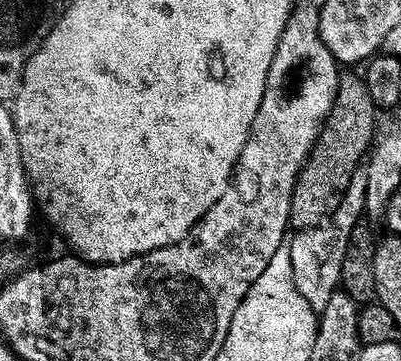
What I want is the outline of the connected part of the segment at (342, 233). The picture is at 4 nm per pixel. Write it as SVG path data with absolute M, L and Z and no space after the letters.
M358 171L351 179L339 207L333 213L331 223L316 225L313 229L296 230L288 238L295 287L299 287L299 295L303 295L303 299L307 299L307 303L311 303L313 309L320 311L323 307L327 307L327 299L331 299L331 295L338 292L343 259L347 255L347 243L351 239L351 231L359 224L365 213L366 187L367 179L364 172Z

